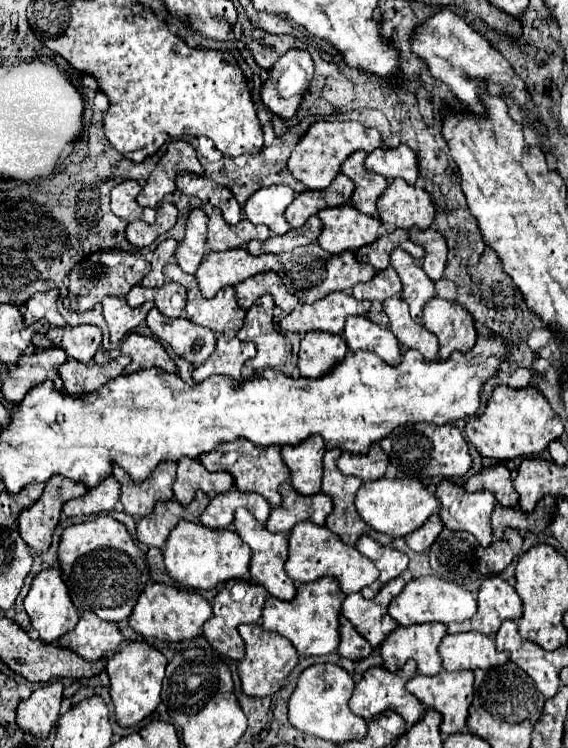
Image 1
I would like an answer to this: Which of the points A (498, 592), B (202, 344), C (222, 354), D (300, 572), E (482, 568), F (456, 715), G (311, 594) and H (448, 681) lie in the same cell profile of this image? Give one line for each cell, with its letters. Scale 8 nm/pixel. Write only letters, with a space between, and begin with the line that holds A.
A
B
C
D
E
F H
G

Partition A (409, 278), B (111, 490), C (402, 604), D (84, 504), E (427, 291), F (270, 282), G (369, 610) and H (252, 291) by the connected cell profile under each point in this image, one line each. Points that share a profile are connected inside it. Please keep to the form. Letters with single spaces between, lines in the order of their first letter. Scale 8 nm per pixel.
A E
B D
C
F H
G

